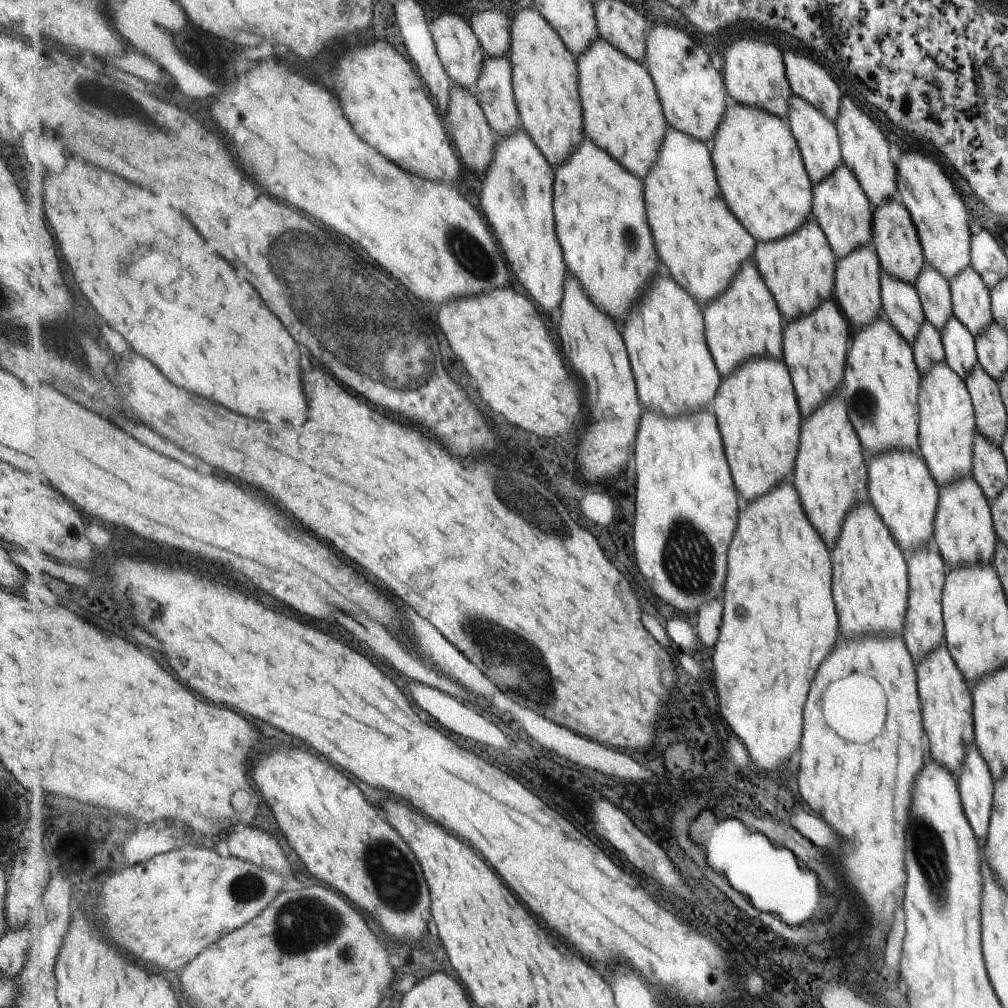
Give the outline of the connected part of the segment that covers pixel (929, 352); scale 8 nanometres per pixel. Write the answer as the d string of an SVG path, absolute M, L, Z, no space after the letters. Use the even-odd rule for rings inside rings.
M924 316L922 326L909 342L913 348L914 363L920 373L931 372L935 364L945 364L946 354L942 348L941 333L934 324L929 324Z

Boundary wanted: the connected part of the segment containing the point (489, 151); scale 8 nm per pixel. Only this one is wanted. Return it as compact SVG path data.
M453 82L451 102L449 103L445 121L463 166L473 168L473 173L477 174L477 176L485 176L491 162L495 160L498 137L491 128L486 113L474 91L467 90L467 88Z

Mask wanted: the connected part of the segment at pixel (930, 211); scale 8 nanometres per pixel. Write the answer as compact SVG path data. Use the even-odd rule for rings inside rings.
M919 152L901 153L898 168L899 202L910 213L922 244L927 262L945 278L951 280L965 272L970 264L969 232L963 202L941 168Z

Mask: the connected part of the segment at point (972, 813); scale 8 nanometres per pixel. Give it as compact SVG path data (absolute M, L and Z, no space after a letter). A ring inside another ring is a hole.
M971 744L967 748L967 758L963 760L963 772L959 774L959 796L962 797L963 812L978 840L987 838L993 787L989 765L978 748Z

